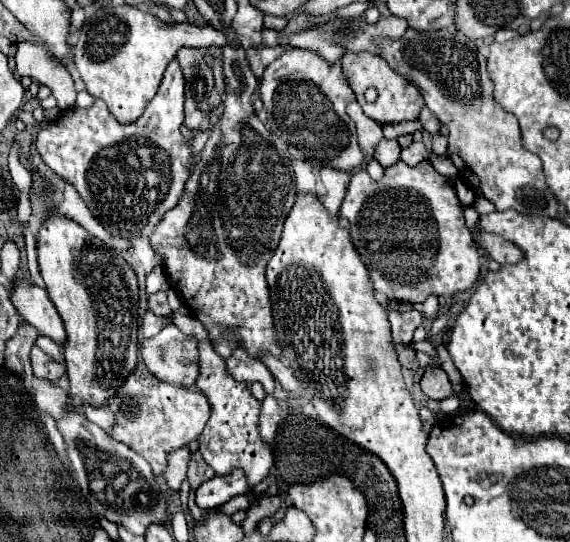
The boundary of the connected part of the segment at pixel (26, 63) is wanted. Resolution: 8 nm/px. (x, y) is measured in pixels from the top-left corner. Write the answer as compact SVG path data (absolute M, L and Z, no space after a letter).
M31 41L17 43L17 73L27 75L33 81L39 81L41 85L47 85L57 99L59 109L69 109L75 105L75 83L71 73L65 69L65 65L57 63L57 59L47 51L47 47Z

